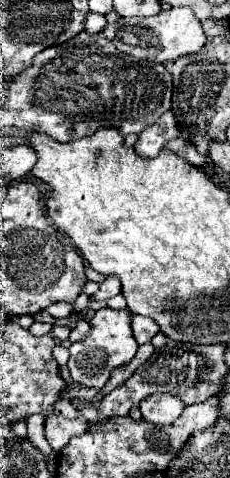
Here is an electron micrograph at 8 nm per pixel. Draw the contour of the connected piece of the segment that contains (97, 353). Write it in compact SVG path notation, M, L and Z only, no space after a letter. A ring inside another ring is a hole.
M101 308L95 312L95 316L91 320L89 334L69 348L71 350L71 358L69 358L71 378L85 386L103 384L109 380L109 374L113 368L127 364L131 360L131 356L137 352L137 346L139 344L135 342L133 332L131 332L131 310Z

